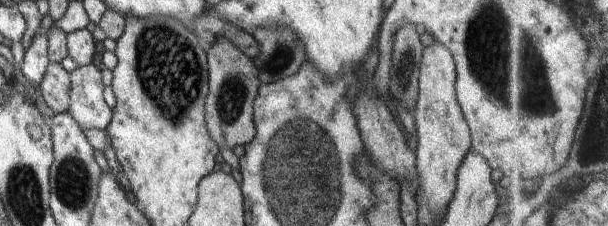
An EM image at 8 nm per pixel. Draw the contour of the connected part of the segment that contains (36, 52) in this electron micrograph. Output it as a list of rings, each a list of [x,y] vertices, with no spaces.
[[[48,31],[33,36],[30,47],[25,49],[24,63],[21,67],[21,75],[28,83],[37,89],[44,79],[48,59]]]

